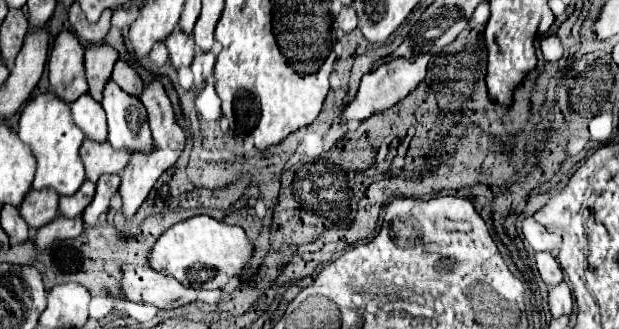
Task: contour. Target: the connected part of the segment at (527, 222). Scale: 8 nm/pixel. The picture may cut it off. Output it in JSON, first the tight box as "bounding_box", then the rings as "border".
{"bounding_box":[522,216,562,252],"border":[[[526,216],[524,222],[522,222],[522,234],[524,238],[532,244],[532,248],[536,252],[540,250],[546,250],[546,252],[552,252],[554,248],[560,248],[560,242],[562,238],[554,232],[548,232],[542,224],[538,224],[532,216]]]}

